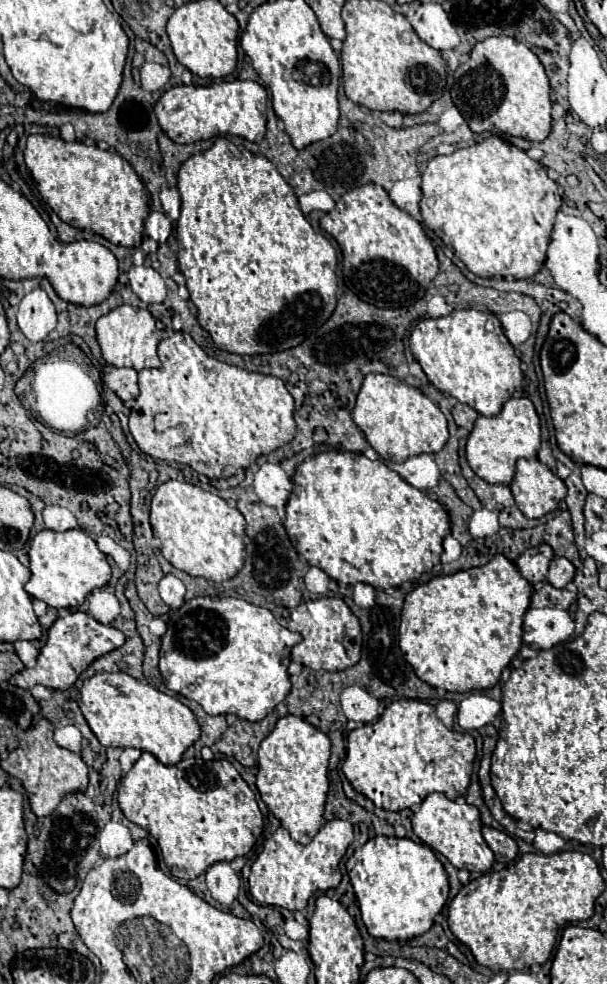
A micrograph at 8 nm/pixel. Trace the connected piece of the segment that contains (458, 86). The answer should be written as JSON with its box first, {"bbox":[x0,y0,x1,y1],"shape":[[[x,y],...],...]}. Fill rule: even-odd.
{"bbox":[452,37,552,141],"shape":[[[490,37],[476,43],[470,53],[470,59],[456,69],[454,79],[456,83],[452,87],[452,101],[474,133],[484,133],[484,131],[506,133],[528,141],[544,141],[550,135],[552,99],[550,99],[548,77],[540,59],[524,43],[512,37]]]}

